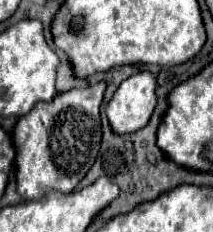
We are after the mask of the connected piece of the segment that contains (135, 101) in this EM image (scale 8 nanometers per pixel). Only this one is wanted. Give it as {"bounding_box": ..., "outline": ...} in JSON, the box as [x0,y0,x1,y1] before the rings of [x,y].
{"bounding_box":[105,72,157,134],"outline":[[[137,72],[121,82],[105,108],[115,134],[131,134],[149,122],[157,104],[155,88],[151,72]]]}

